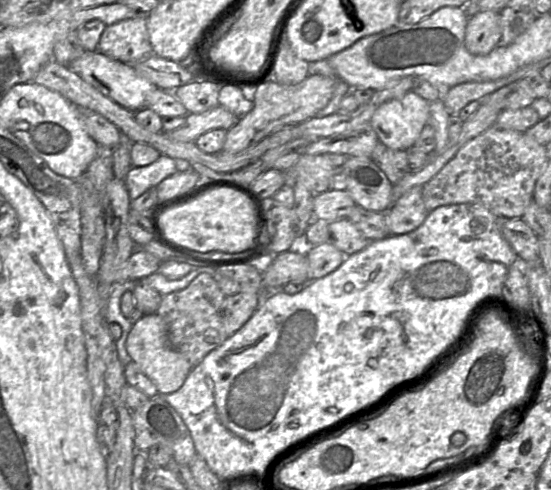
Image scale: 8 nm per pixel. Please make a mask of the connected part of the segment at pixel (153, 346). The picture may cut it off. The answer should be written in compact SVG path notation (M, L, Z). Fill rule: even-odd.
M158 313L145 314L132 325L126 340L126 349L132 361L157 387L159 394L170 394L177 391L193 368L184 356L170 344L166 324Z

